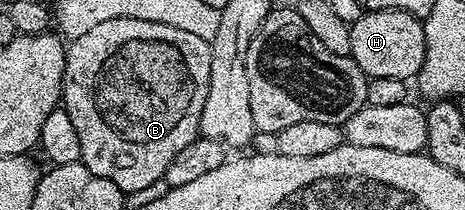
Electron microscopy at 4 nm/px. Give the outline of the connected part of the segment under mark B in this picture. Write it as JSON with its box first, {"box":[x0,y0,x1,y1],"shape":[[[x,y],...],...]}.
{"box":[60,18,211,194],"shape":[[[110,18],[110,22],[101,22],[98,26],[86,30],[86,34],[71,37],[64,53],[64,85],[60,95],[66,114],[70,114],[70,122],[74,122],[78,143],[82,145],[79,163],[85,164],[91,172],[102,178],[110,178],[125,194],[143,190],[145,186],[150,186],[150,182],[163,180],[170,162],[174,162],[174,158],[178,158],[178,154],[182,154],[182,150],[186,150],[186,146],[193,144],[200,136],[202,106],[206,106],[206,94],[210,90],[211,57],[211,43],[198,38],[198,34],[177,30],[176,27],[166,26],[162,22],[142,22],[138,18]]]}

